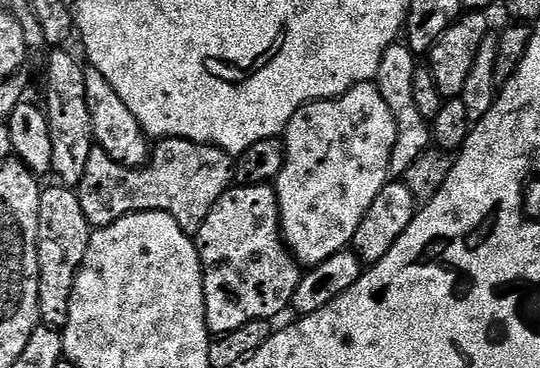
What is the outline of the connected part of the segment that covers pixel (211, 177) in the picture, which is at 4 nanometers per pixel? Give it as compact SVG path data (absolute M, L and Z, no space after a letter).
M162 138L151 147L150 157L144 166L118 164L110 160L110 156L106 156L106 152L102 152L100 146L93 145L78 193L82 212L89 226L93 228L109 226L128 214L162 212L169 214L189 236L194 236L202 228L202 224L206 224L206 216L210 216L214 204L218 204L218 200L229 190L233 182L234 158L225 150L201 142L191 142L189 138Z

